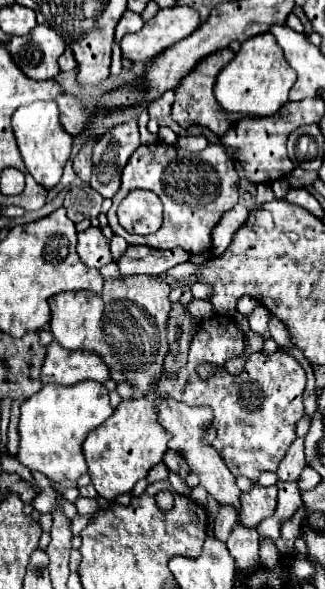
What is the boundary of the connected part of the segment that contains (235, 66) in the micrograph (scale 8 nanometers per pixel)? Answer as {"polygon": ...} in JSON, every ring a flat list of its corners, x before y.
{"polygon":[[265,32,245,40,235,58,221,70,215,82,215,98,227,112,269,118,289,100,289,90,295,84,295,78,295,70,285,62,273,34]]}

